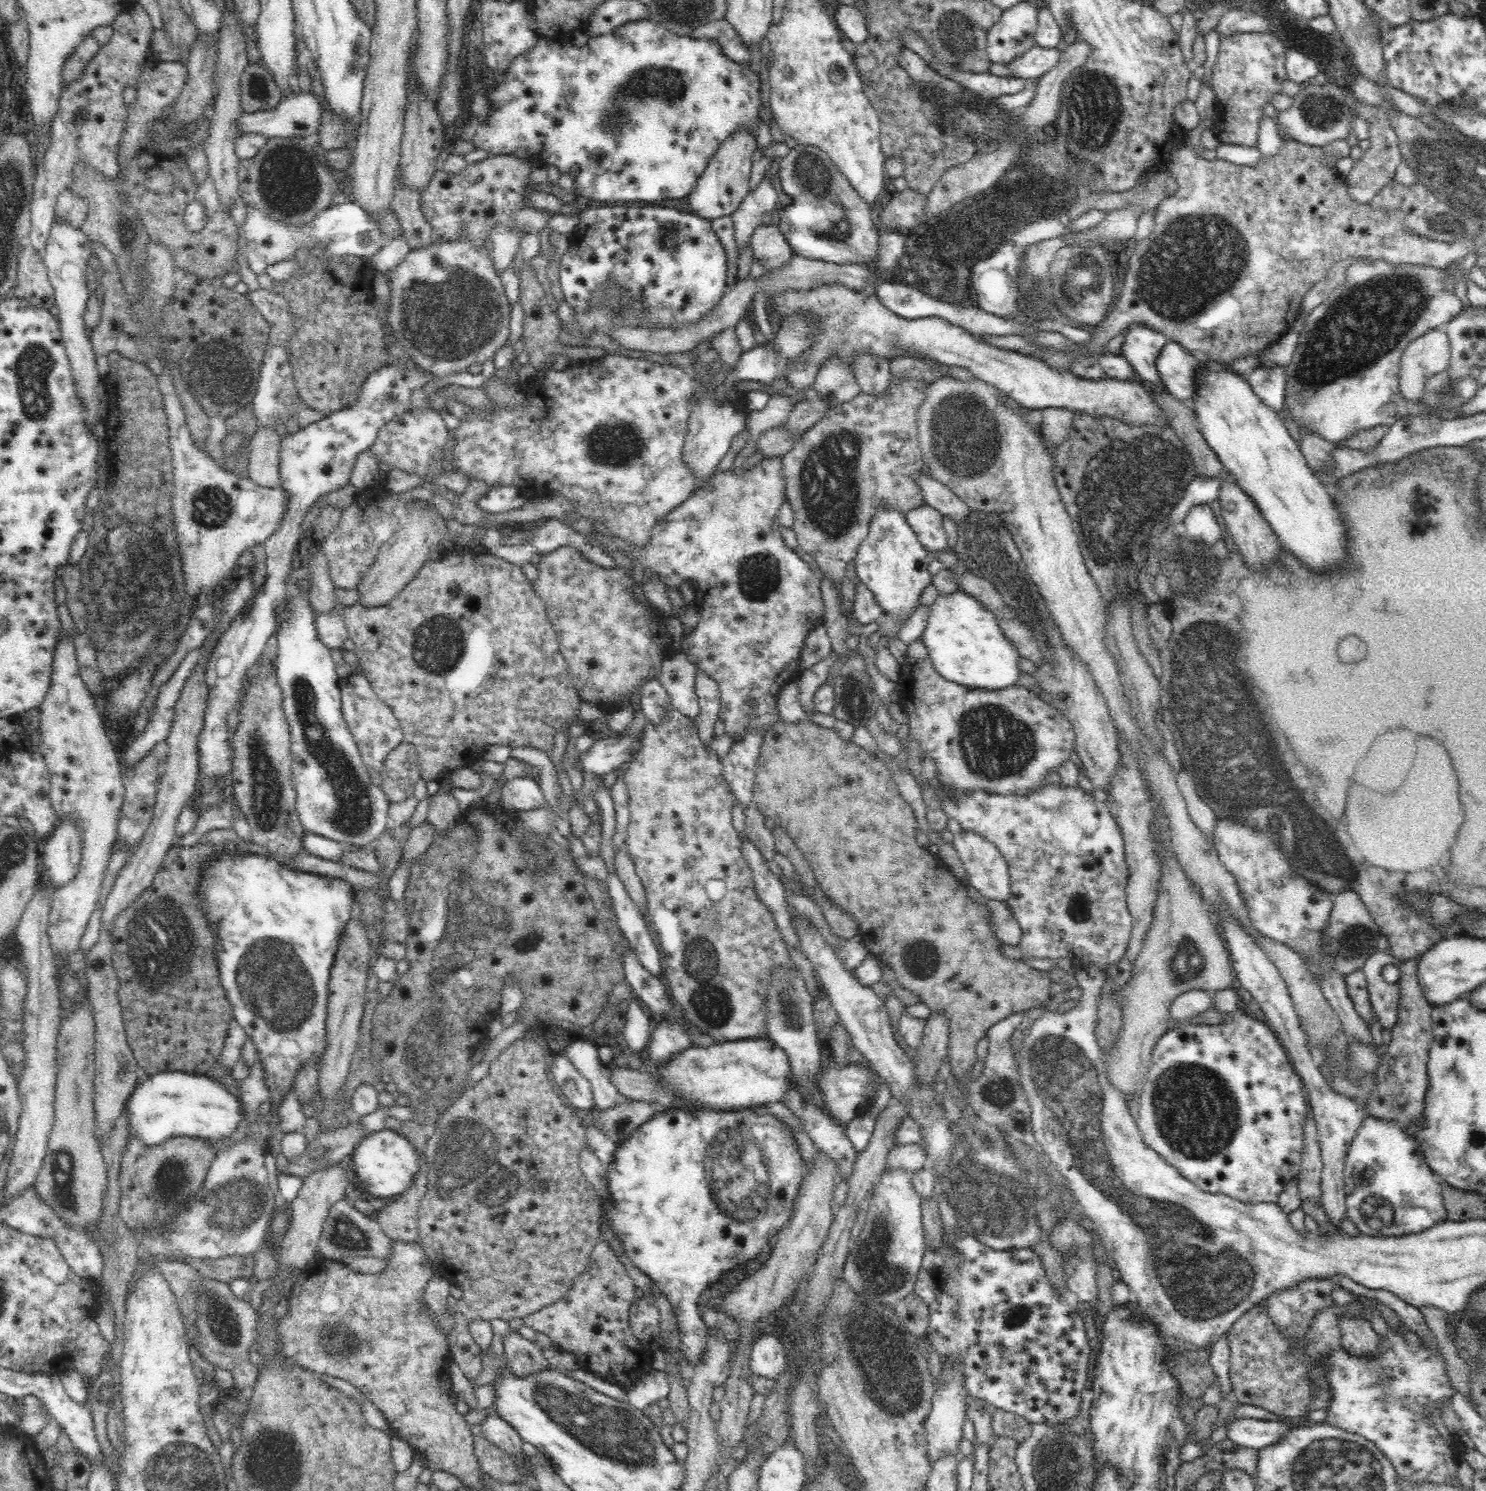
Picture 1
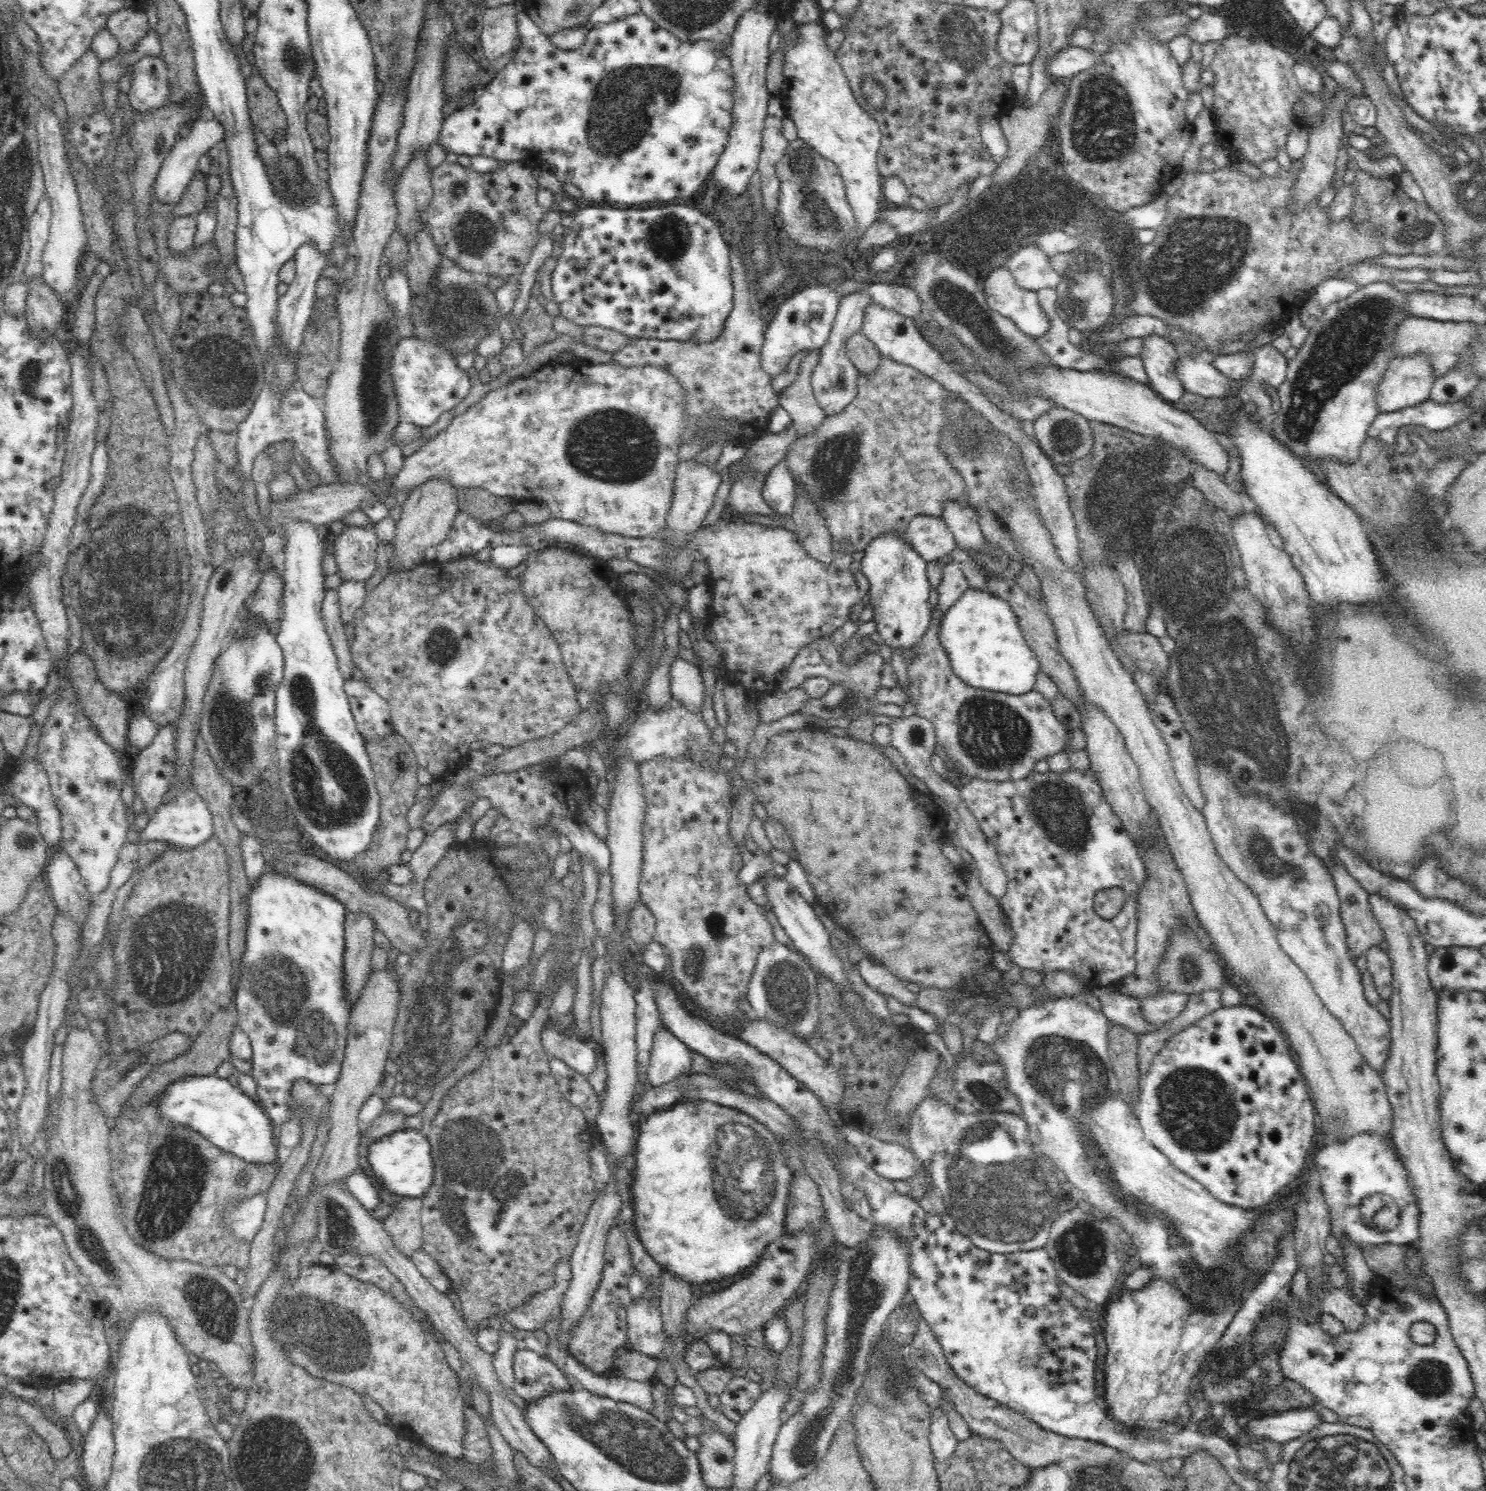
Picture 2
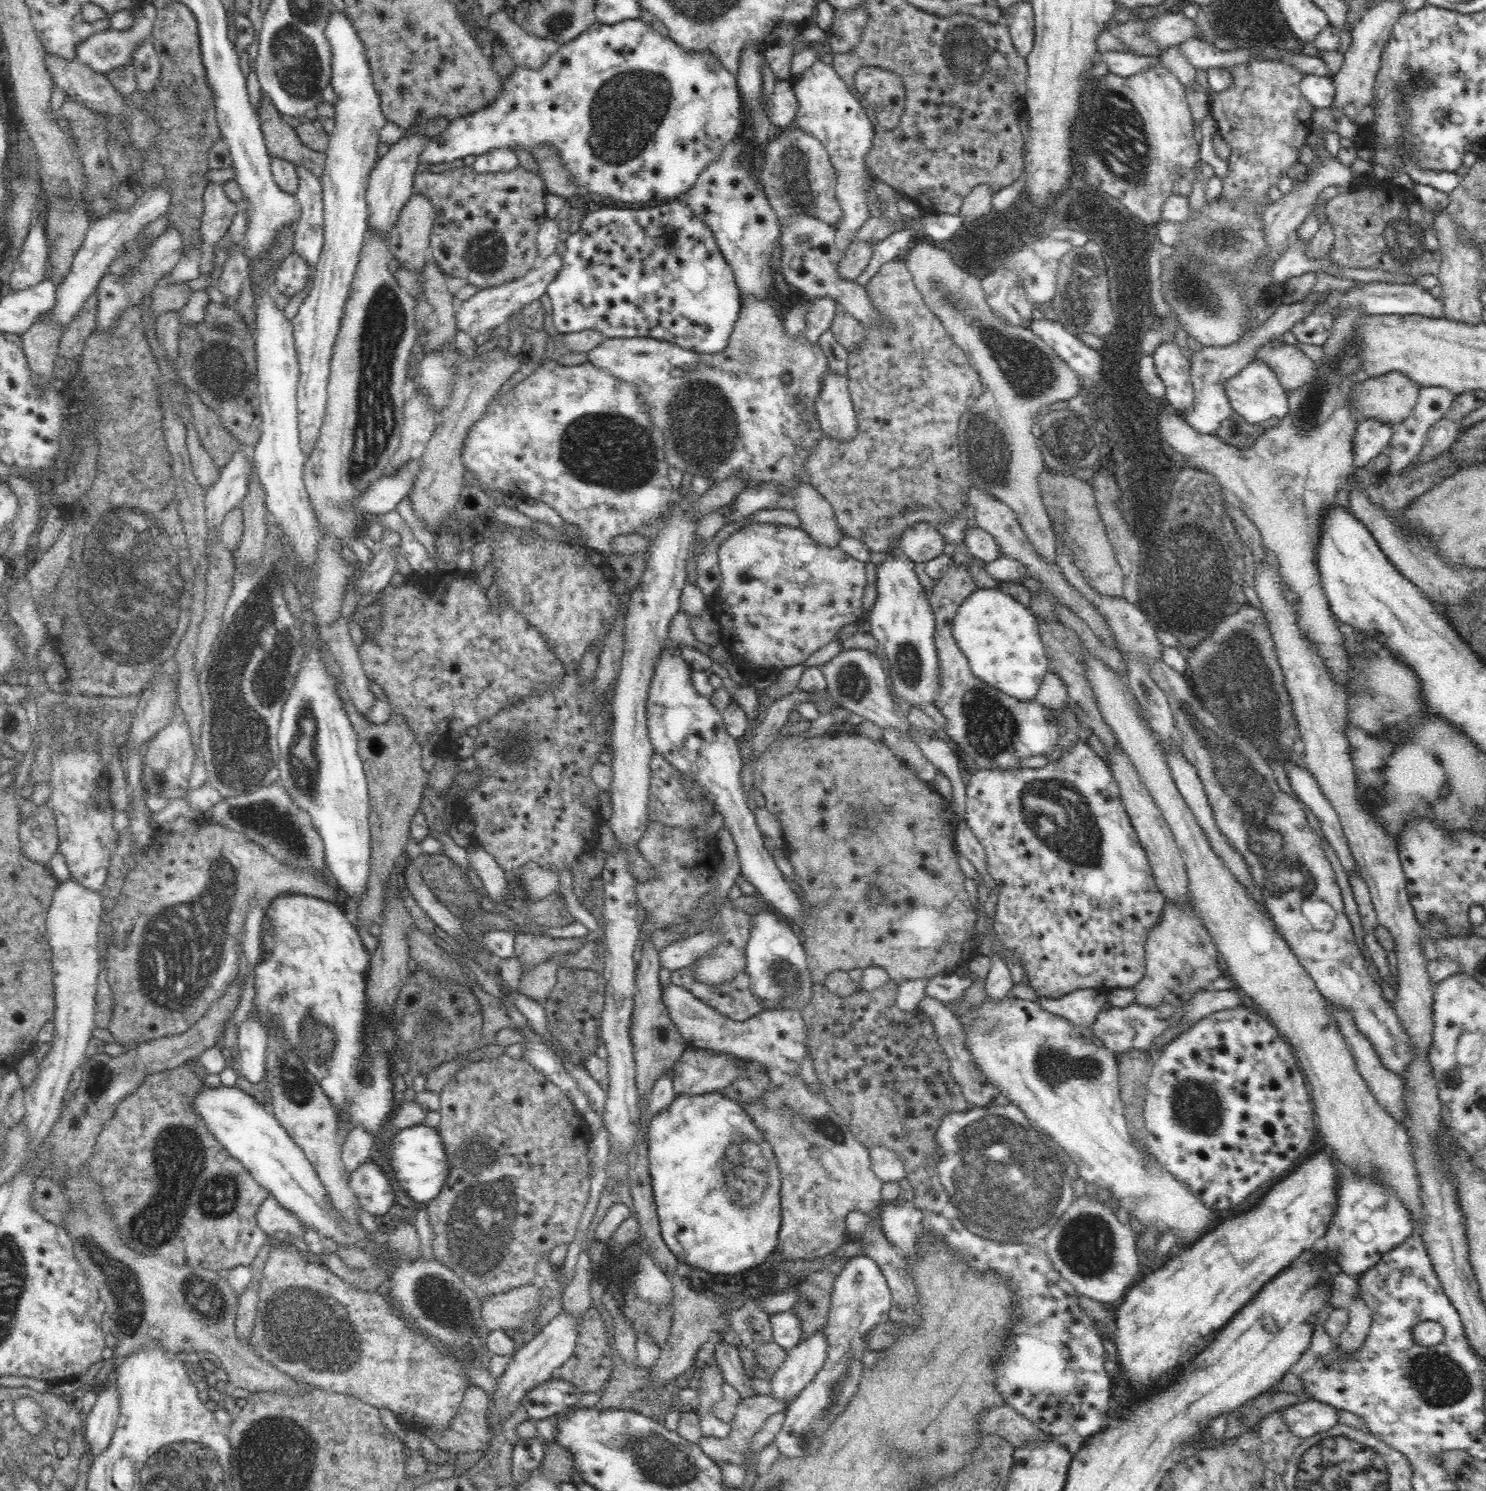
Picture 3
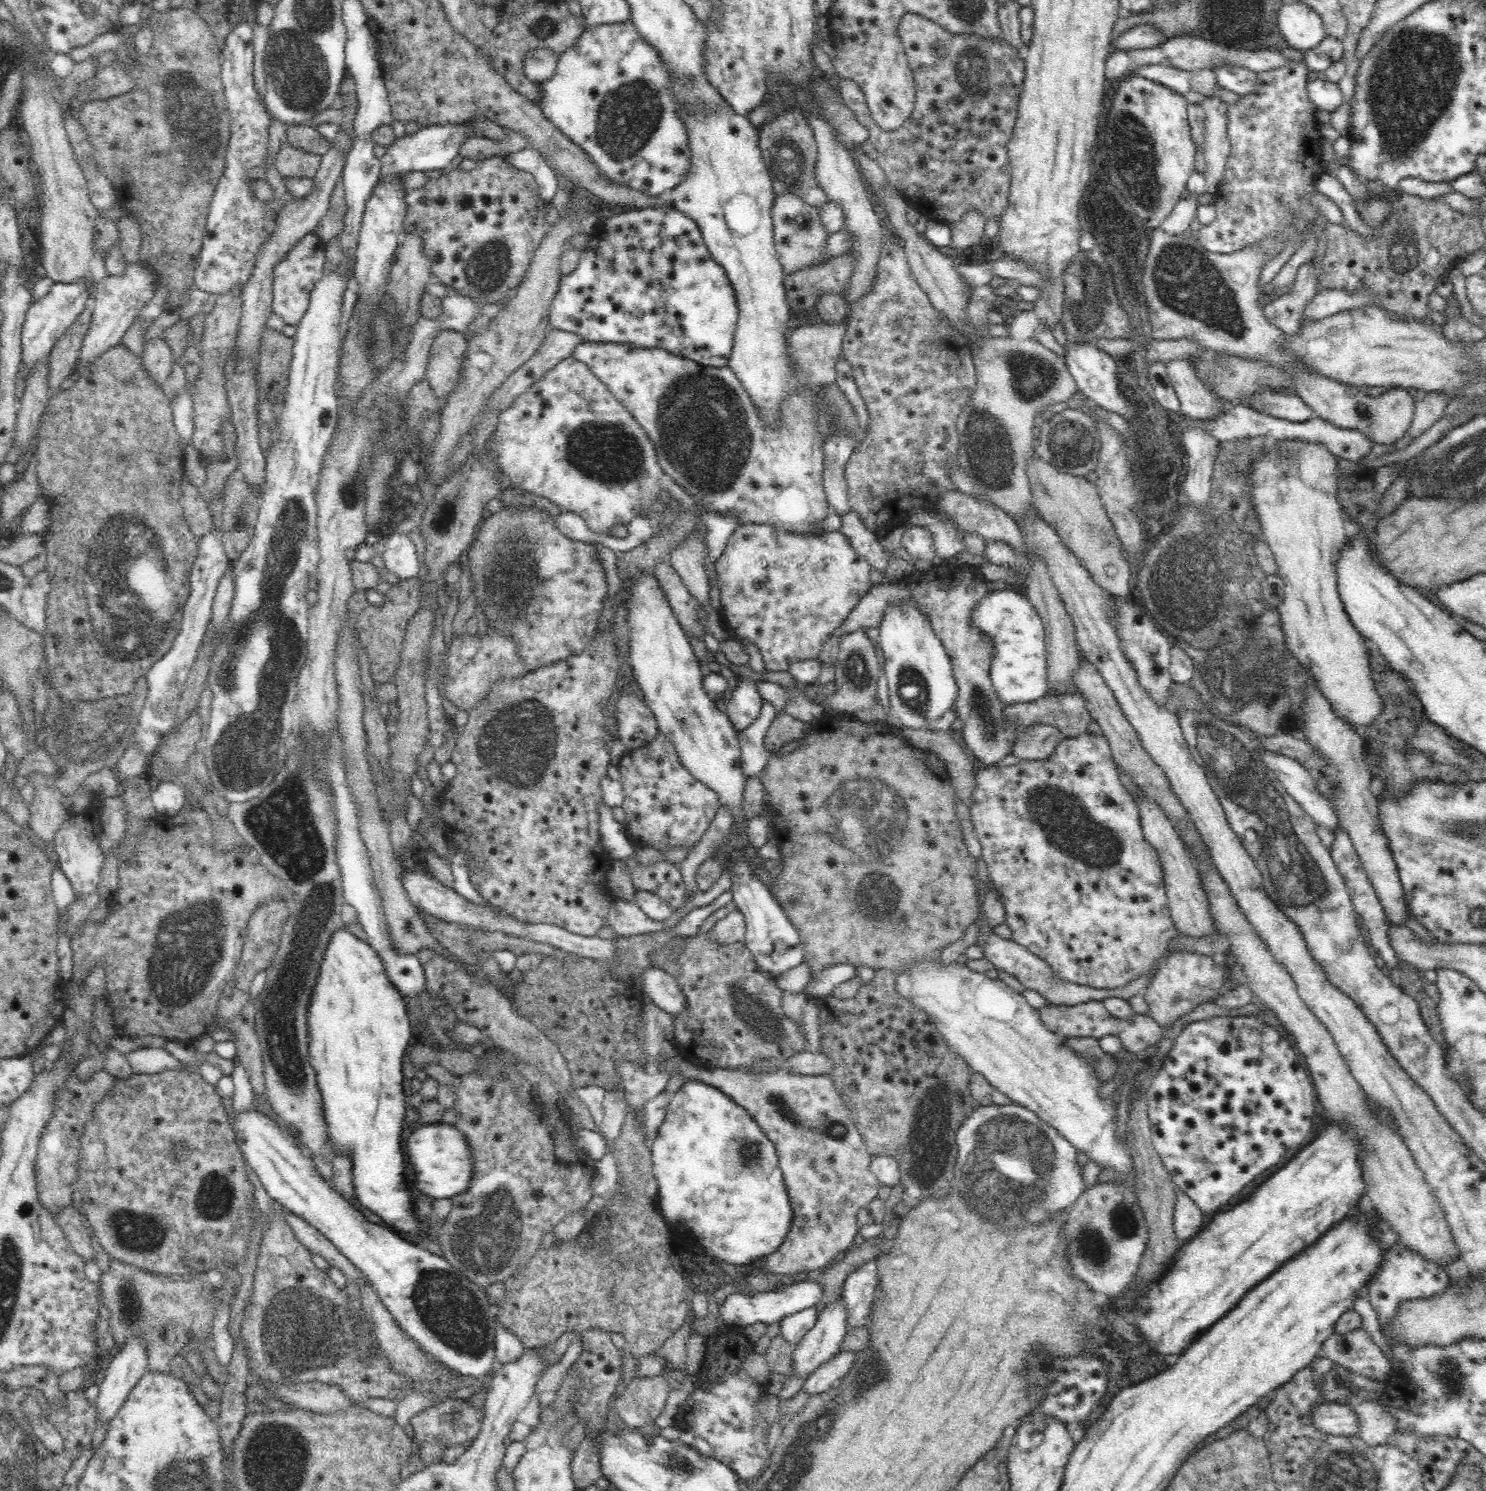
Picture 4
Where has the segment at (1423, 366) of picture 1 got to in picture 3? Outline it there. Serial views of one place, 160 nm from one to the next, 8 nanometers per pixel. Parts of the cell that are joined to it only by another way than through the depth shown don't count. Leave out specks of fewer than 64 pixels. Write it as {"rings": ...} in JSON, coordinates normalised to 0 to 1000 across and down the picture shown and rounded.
{"rings":[[[935,249],[929,254],[918,254],[917,257],[913,257],[907,264],[907,269],[913,273],[914,280],[925,280],[937,286],[949,279],[950,274],[953,272],[956,262],[955,258],[950,254],[947,254],[945,250]]]}

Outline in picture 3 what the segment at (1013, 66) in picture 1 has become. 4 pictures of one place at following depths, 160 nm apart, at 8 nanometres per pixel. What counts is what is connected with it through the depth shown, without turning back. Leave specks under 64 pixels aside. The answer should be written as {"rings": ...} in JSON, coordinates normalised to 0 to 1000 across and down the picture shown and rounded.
{"rings":[[[746,34],[738,36],[738,41],[742,41],[746,45],[747,49],[756,52],[766,50],[767,48],[781,42],[781,39],[774,38],[766,38],[762,35],[749,35]]]}

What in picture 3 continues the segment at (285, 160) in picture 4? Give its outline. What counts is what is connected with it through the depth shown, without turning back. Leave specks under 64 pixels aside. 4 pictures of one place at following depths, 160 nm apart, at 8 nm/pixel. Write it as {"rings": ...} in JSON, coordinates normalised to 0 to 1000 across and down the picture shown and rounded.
{"rings":[[[176,65],[173,75],[182,107],[190,106],[198,109],[198,111],[207,112],[214,119],[217,117],[220,103],[205,97],[199,85],[188,78],[182,67]]]}

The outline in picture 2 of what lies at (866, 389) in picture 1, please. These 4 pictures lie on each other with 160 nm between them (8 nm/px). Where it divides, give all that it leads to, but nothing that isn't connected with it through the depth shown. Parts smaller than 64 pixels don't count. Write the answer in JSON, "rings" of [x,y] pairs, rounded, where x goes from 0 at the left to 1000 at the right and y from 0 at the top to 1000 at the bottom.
{"rings":[[[575,223],[569,229],[569,238],[579,251],[587,251],[592,245],[593,236],[581,223]]]}

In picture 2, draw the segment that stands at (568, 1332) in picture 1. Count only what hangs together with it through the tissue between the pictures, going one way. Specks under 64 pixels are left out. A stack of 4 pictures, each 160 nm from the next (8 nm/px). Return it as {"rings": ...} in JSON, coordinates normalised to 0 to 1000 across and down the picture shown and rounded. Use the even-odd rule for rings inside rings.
{"rings":[[[415,821],[410,824],[407,837],[407,849],[402,865],[400,867],[396,877],[390,884],[384,895],[382,906],[386,911],[400,921],[408,922],[412,916],[415,907],[422,901],[422,877],[425,875],[425,869],[422,865],[425,855],[427,853],[425,846],[424,834],[421,832],[420,826]],[[378,845],[373,851],[373,861],[369,865],[357,869],[355,875],[351,875],[342,881],[335,881],[343,885],[348,895],[353,892],[365,891],[369,884],[377,883],[377,876],[380,866],[384,860],[384,850],[382,845]]]}

